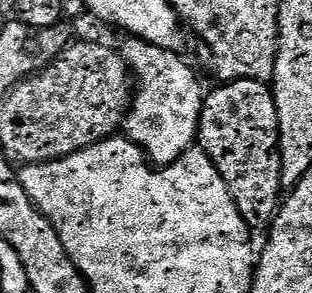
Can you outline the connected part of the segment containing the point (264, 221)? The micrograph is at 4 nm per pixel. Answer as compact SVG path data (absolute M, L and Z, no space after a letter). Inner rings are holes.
M230 80L205 96L196 143L211 158L250 229L268 229L279 211L281 135L273 89L263 80Z

